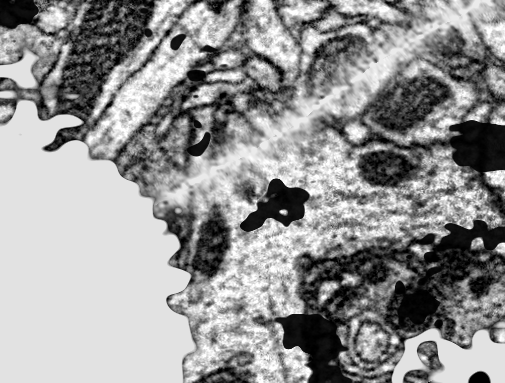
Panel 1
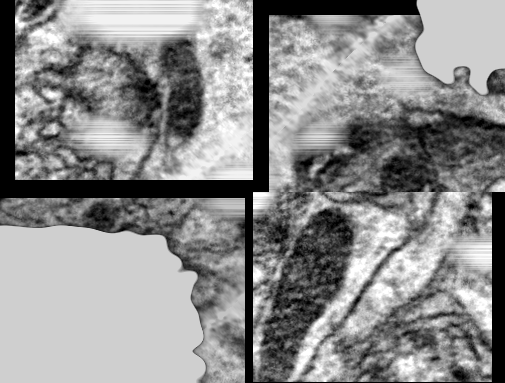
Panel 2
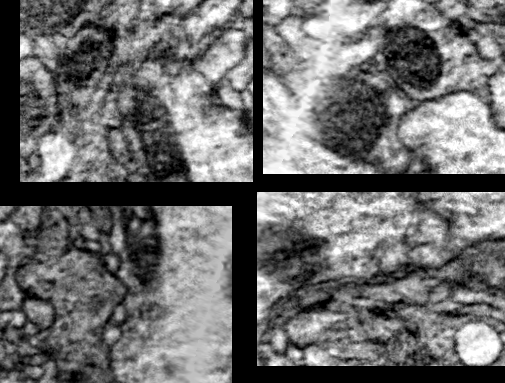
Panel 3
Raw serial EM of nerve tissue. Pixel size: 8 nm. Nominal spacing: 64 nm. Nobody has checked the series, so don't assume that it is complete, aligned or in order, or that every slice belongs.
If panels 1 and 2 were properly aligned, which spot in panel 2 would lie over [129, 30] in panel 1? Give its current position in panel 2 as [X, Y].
[329, 282]

